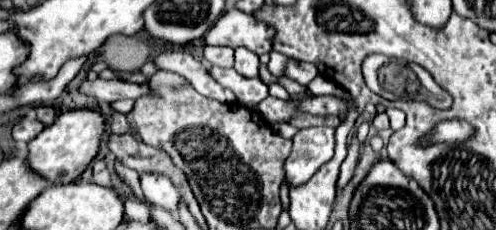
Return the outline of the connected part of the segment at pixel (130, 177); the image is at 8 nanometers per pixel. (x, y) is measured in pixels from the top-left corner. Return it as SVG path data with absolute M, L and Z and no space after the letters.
M115 162L115 170L117 170L117 174L119 174L119 178L131 188L131 192L135 194L135 198L139 198L141 202L147 202L147 198L143 196L143 192L141 192L141 184L139 184L139 172L137 170L131 170L131 168L127 168L123 162Z

